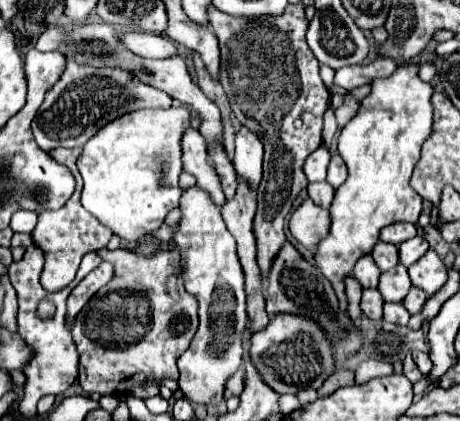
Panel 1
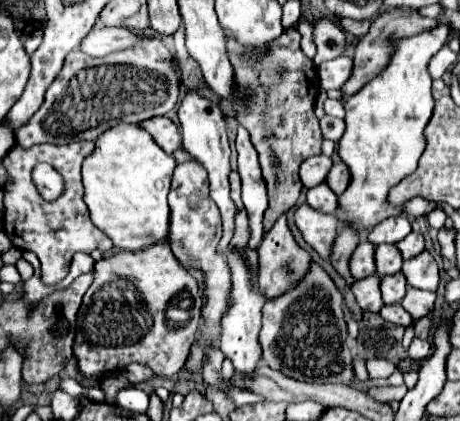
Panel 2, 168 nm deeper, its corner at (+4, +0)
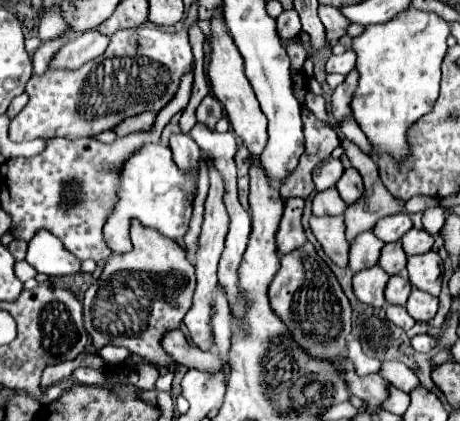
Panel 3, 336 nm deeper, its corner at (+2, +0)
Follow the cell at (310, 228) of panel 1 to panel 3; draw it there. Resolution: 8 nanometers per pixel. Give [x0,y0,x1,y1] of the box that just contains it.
[310,217,348,265]

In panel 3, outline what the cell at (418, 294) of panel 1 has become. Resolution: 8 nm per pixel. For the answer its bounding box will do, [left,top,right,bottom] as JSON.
[406,287,438,321]

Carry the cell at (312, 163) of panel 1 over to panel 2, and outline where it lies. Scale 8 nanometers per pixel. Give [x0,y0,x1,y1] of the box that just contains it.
[300,155,334,189]

